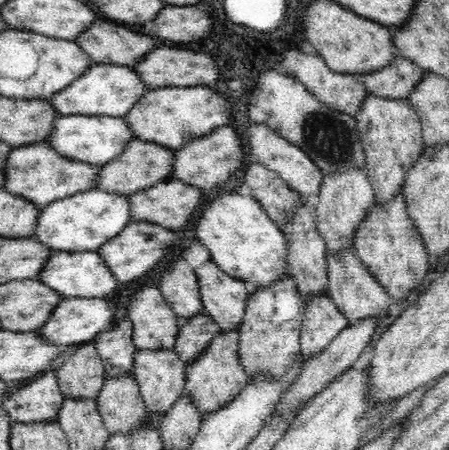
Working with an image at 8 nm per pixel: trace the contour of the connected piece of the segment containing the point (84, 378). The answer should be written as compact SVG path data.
M89 341L69 347L63 350L63 355L55 371L64 396L96 402L108 375L94 343Z

